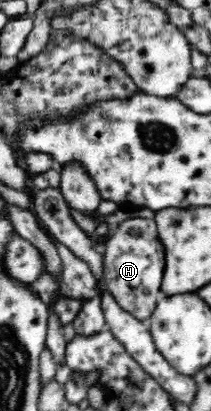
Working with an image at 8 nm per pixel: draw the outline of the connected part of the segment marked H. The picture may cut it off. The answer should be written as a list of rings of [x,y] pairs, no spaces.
[[[131,215],[106,239],[103,272],[107,290],[134,318],[147,322],[156,308],[164,277],[164,246],[153,218]]]

